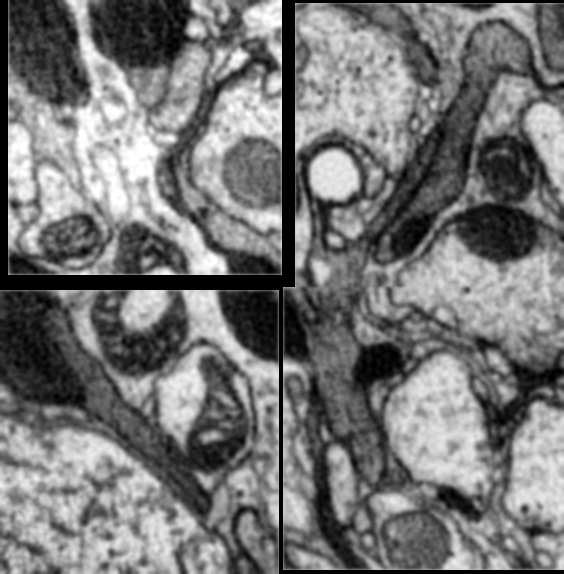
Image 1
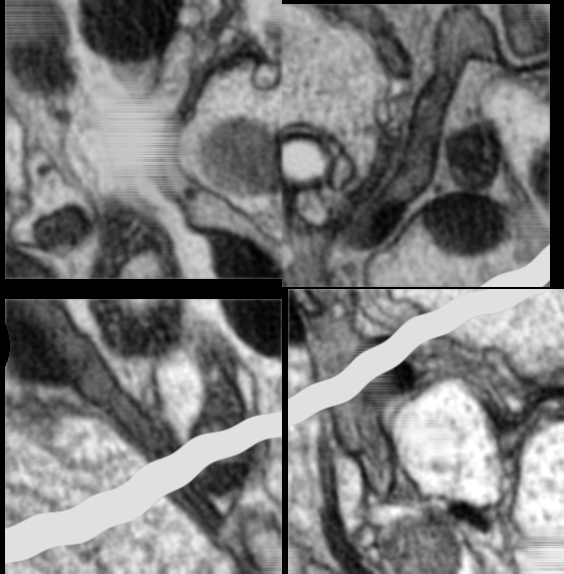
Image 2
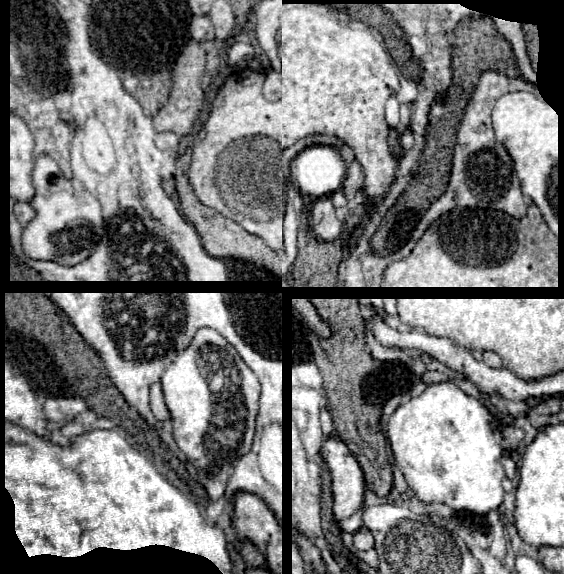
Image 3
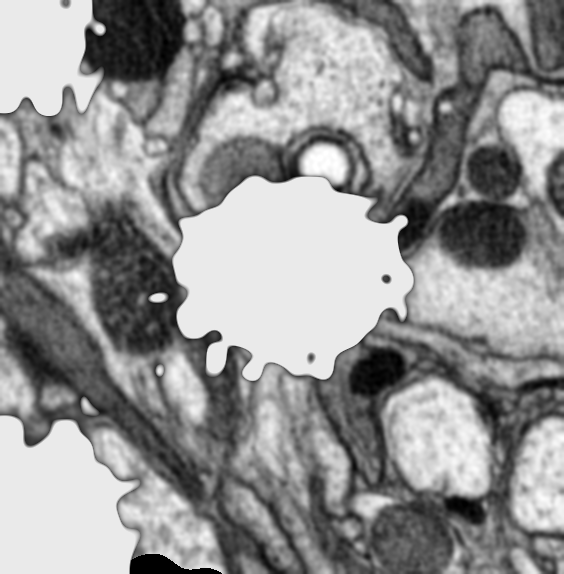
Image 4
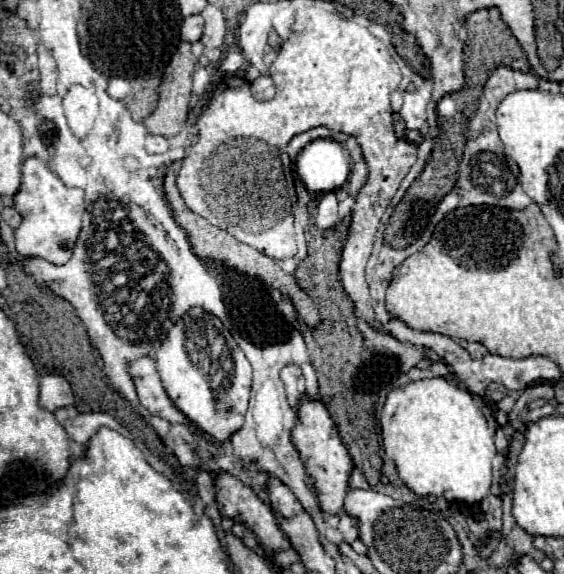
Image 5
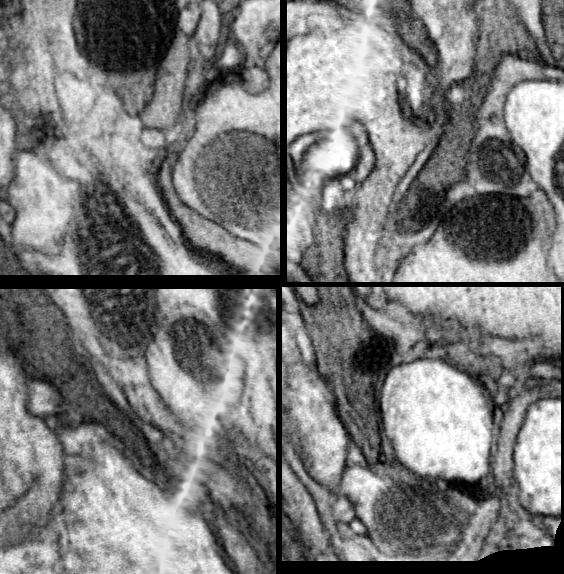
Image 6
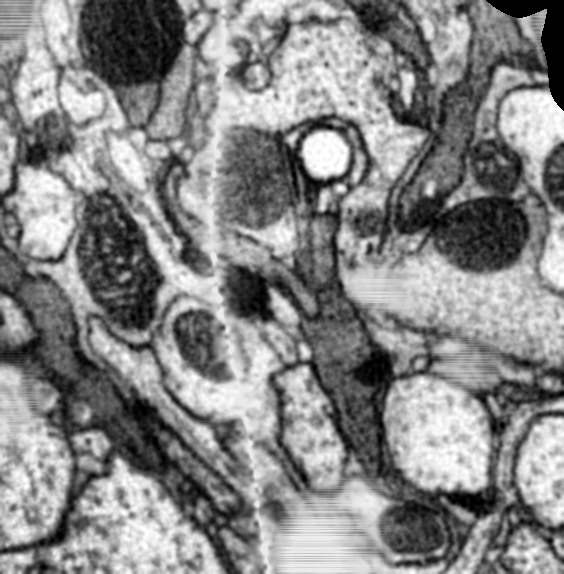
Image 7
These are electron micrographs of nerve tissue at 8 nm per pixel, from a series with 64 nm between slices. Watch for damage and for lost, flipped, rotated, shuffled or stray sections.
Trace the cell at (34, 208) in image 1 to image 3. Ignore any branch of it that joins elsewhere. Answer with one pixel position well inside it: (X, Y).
(24, 212)

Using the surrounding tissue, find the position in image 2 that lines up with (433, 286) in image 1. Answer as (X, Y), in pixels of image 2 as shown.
(400, 276)

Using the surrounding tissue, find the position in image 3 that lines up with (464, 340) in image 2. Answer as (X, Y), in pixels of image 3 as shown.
(462, 341)

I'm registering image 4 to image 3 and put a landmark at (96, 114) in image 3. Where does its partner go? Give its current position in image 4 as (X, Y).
(87, 120)

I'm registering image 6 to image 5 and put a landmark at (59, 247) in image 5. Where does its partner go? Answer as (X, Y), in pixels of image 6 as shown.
(55, 241)

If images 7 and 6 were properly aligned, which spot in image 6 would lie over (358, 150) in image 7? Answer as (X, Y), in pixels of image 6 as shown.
(365, 146)

